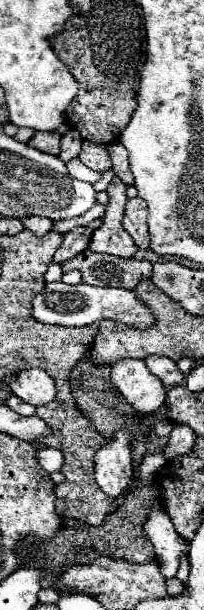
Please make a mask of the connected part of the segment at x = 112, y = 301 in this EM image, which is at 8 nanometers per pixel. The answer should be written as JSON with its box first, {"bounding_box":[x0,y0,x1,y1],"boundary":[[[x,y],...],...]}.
{"bounding_box":[32,282,152,328],"boundary":[[[64,282],[46,284],[44,290],[34,296],[32,316],[42,324],[58,324],[58,326],[88,326],[104,318],[112,318],[116,322],[124,322],[136,328],[148,328],[152,324],[152,314],[148,312],[146,306],[140,304],[140,300],[136,300],[136,294],[132,290],[98,288],[98,286],[88,286],[84,282],[76,286]]]}

